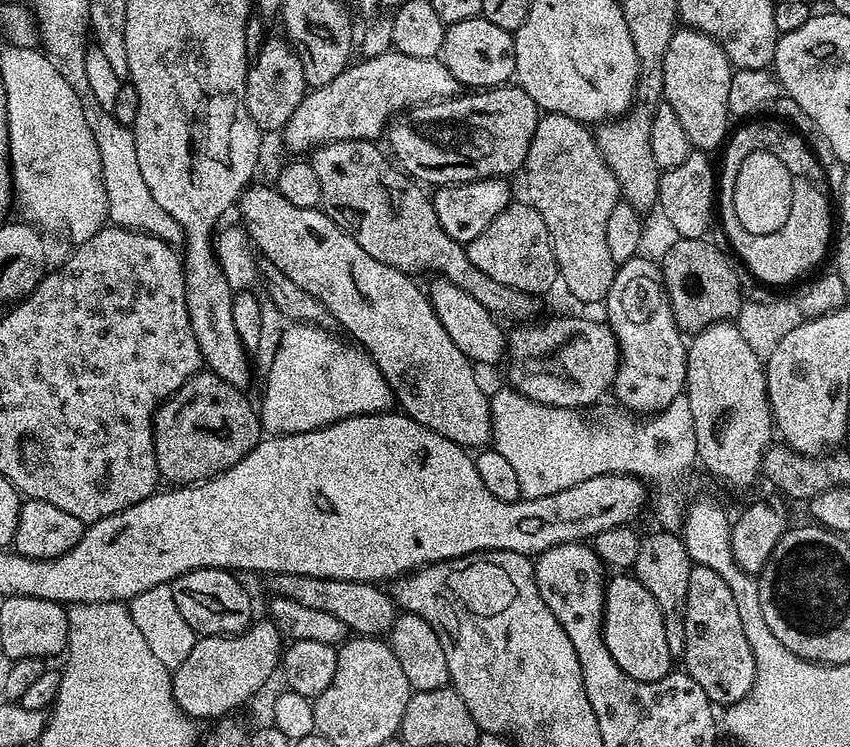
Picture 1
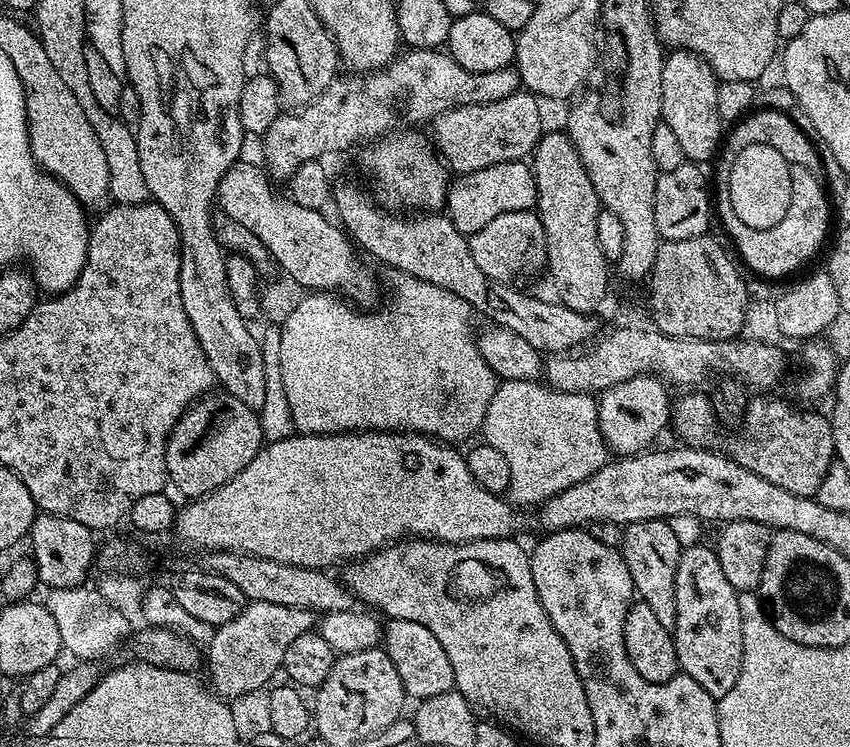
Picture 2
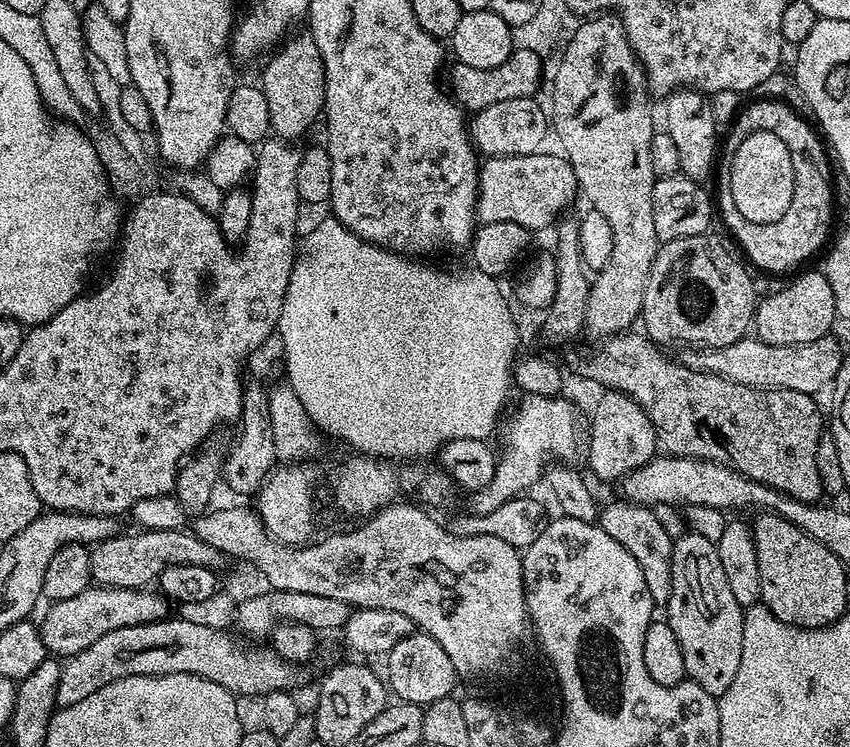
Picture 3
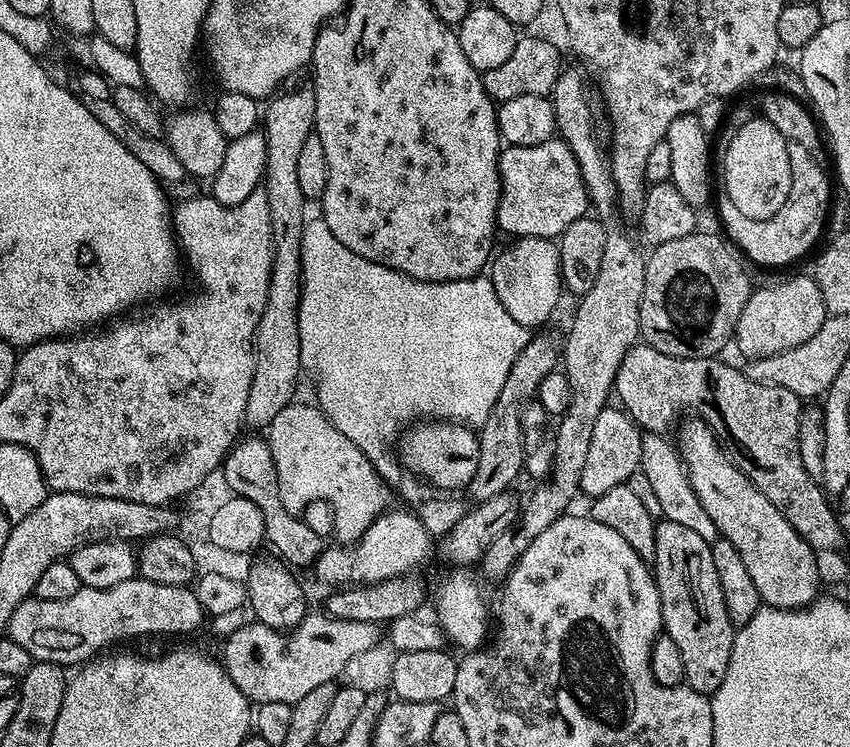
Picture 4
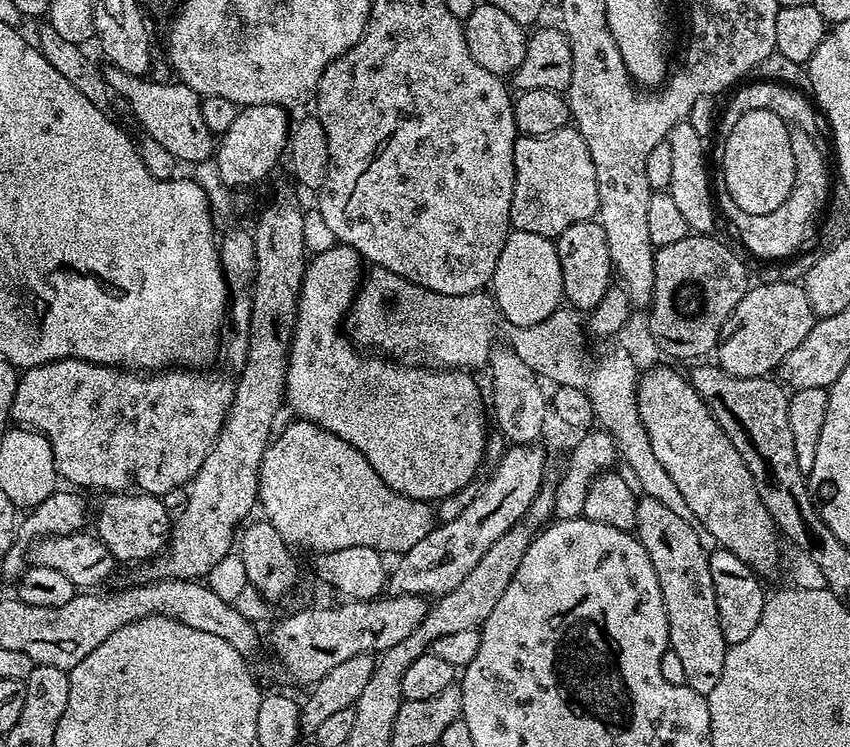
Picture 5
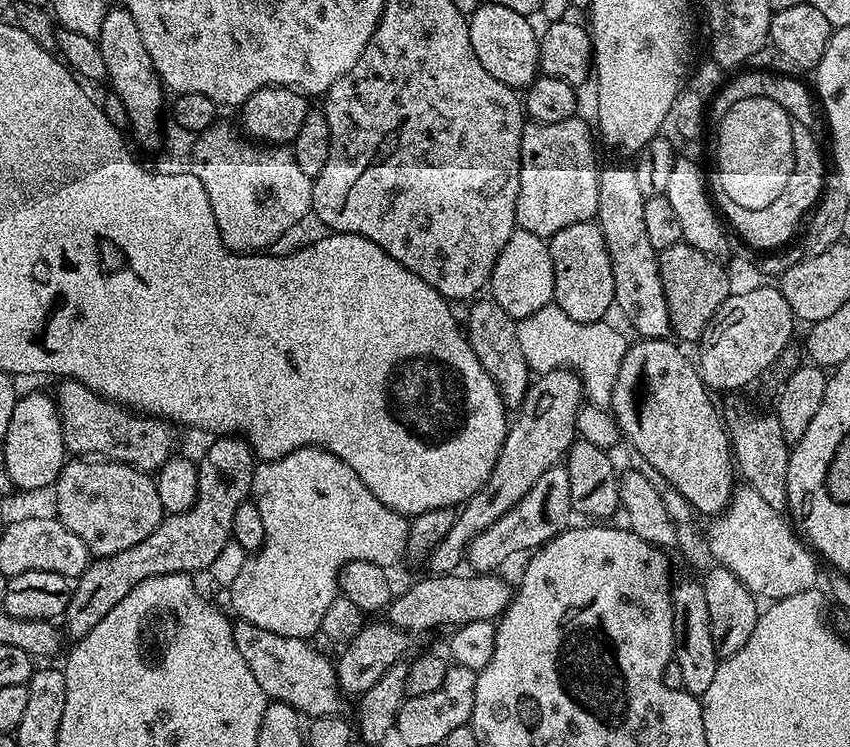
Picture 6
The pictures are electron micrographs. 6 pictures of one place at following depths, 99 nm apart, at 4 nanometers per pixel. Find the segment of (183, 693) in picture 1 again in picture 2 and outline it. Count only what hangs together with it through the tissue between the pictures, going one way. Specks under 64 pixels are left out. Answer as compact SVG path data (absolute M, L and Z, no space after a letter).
M249 601L230 622L219 625L215 629L212 640L206 645L204 658L206 668L208 664L208 676L210 678L208 682L212 690L223 699L231 700L242 693L266 688L274 671L282 667L286 648L298 636L313 631L317 622L317 613L308 608L281 606L276 602Z

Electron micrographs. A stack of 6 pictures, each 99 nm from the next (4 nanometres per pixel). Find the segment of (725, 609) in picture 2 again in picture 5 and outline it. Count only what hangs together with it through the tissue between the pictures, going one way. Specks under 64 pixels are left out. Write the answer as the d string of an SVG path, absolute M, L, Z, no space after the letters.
M641 495L636 502L634 535L646 554L650 554L654 574L658 574L658 586L666 606L670 650L678 654L682 662L688 688L707 697L708 692L718 686L718 678L722 678L722 662L726 662L730 647L722 638L722 628L718 626L709 553L704 552L698 534L685 519L678 518L669 507L646 495Z

